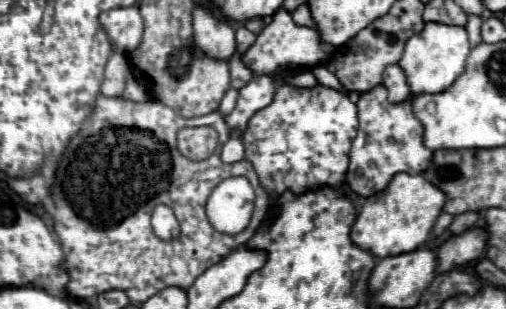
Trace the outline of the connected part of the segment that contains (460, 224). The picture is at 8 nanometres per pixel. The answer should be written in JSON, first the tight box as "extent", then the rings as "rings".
{"extent":[450,211,478,235],"rings":[[[468,211],[468,213],[462,213],[462,215],[456,215],[454,221],[452,221],[452,225],[450,225],[450,231],[452,231],[454,235],[460,235],[460,233],[464,233],[466,229],[474,227],[476,219],[478,219],[478,213],[474,213],[474,211]]]}

